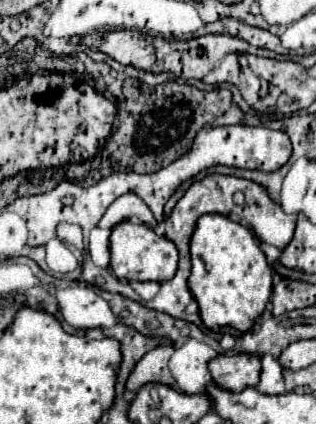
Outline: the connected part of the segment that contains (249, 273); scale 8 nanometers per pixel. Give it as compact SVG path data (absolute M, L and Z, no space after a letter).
M217 213L203 215L191 239L191 263L189 289L199 303L203 325L211 331L231 327L237 331L233 335L247 333L271 299L273 277L273 269L267 263L253 231Z

